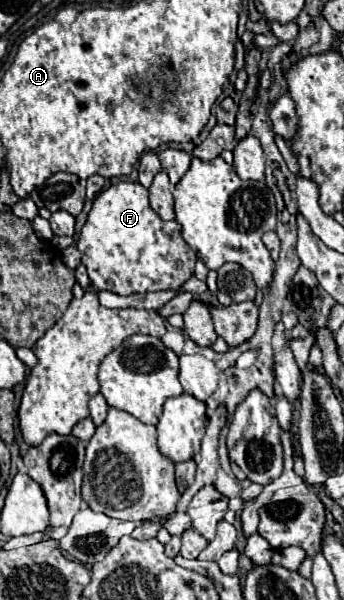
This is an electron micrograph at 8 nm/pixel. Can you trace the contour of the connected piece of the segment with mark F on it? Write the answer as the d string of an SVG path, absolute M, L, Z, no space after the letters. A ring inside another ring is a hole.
M139 182L111 184L93 200L93 208L77 240L77 250L83 254L83 264L93 286L119 296L179 290L193 276L197 260L197 254L181 236L181 226L175 220L165 222L155 214L149 206L147 188Z

